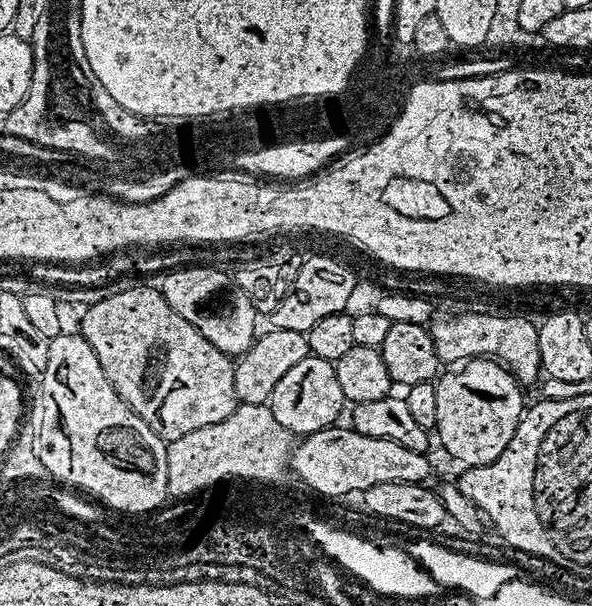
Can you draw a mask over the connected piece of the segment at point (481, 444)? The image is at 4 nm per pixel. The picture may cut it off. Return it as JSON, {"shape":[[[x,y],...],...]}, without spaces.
{"shape":[[[478,357],[464,360],[460,365],[440,376],[435,383],[435,413],[437,414],[437,425],[435,435],[441,438],[445,451],[453,459],[458,459],[465,467],[482,467],[499,457],[503,449],[511,441],[515,429],[519,425],[523,414],[521,407],[522,384],[506,367],[501,366],[495,359]]]}

